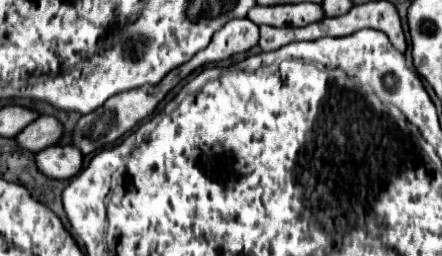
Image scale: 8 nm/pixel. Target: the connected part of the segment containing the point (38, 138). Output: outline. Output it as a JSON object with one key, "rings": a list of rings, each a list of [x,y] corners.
{"rings":[[[40,116],[30,122],[20,134],[16,134],[16,142],[20,148],[30,152],[40,152],[58,142],[62,136],[62,126],[52,116]]]}

